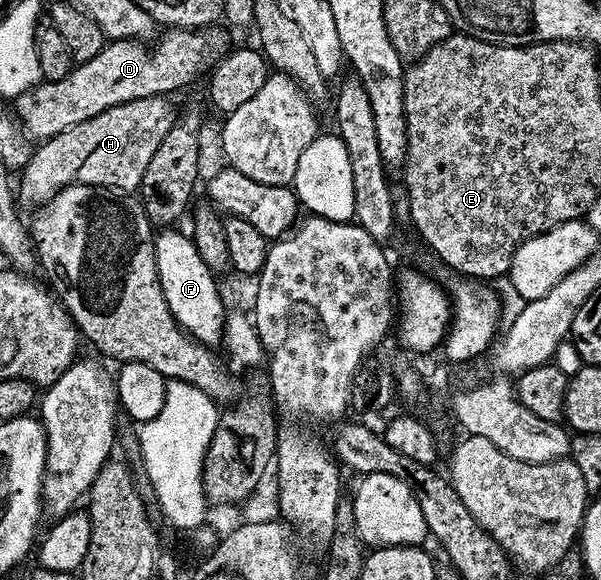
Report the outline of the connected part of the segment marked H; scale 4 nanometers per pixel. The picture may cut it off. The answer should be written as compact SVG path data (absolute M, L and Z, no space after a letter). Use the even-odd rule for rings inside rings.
M167 96L137 98L42 141L22 168L20 176L23 177L17 180L18 203L24 209L42 209L59 189L71 184L91 184L123 194L134 193L140 187L149 160L177 121L177 108L175 110L169 101Z

